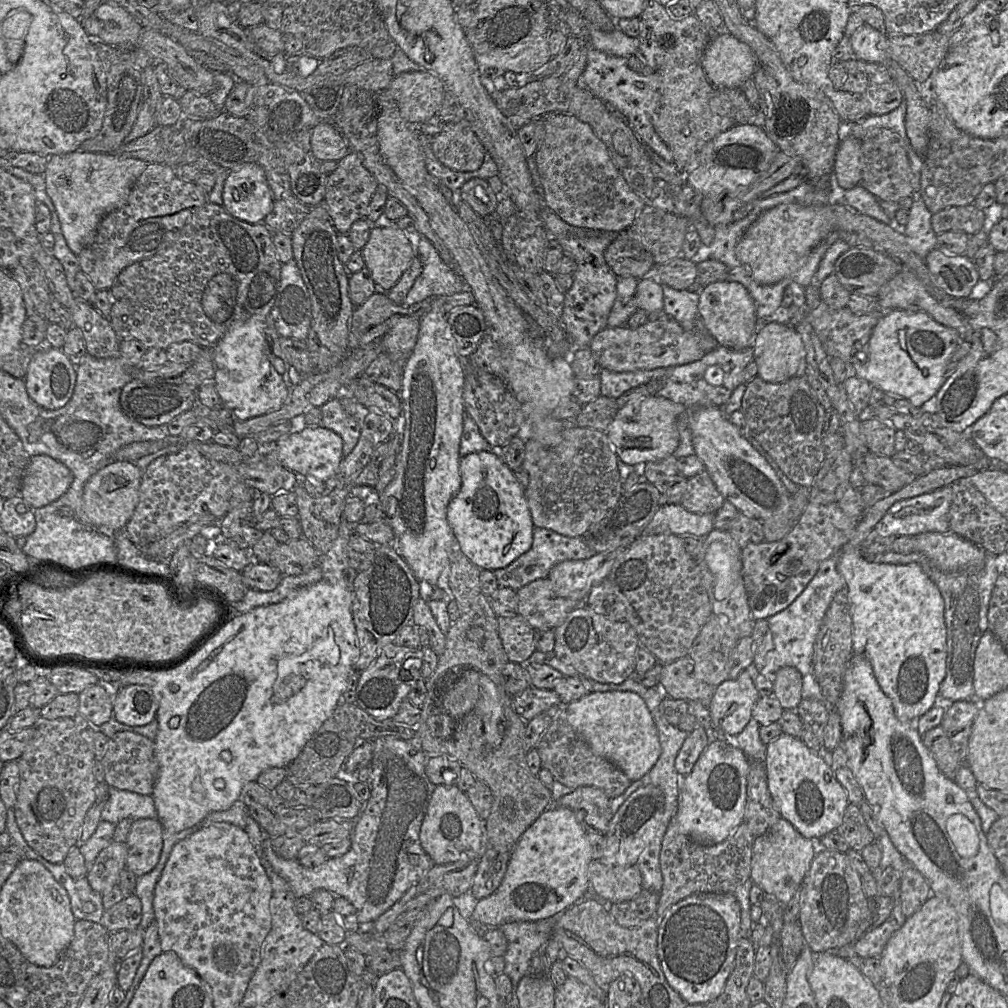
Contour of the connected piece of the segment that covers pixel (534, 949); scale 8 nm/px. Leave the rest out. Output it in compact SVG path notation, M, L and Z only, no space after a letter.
M564 912L536 921L512 921L499 926L508 941L504 954L504 973L512 982L511 995L516 996L519 981L530 974L530 961L537 952L545 952L552 931Z

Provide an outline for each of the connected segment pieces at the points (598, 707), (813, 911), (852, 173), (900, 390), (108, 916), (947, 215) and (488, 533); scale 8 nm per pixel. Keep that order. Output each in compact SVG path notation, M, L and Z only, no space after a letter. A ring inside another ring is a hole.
M597 691L566 706L568 722L598 756L617 766L630 781L649 773L661 754L658 732L644 700L631 691Z
M818 846L817 854L802 882L799 925L805 943L814 953L822 953L826 950L854 944L870 929L869 898L862 890L861 876L851 867L845 853L821 849Z
M851 135L840 141L835 155L833 174L837 184L843 190L852 189L860 183L861 146L861 140Z
M893 309L874 327L867 343L867 360L860 361L857 353L851 359L848 376L865 379L873 387L897 394L919 408L935 397L946 381L948 360L962 342L955 329L936 322L925 312Z
M136 894L123 898L104 910L101 924L111 933L136 929L142 919L142 904Z
M969 204L953 206L932 214L931 225L937 235L947 231L960 231L971 236L982 229L985 219L984 210Z
M479 451L460 459L461 488L447 507L447 521L460 550L481 569L497 570L528 551L533 522L525 490L498 451Z

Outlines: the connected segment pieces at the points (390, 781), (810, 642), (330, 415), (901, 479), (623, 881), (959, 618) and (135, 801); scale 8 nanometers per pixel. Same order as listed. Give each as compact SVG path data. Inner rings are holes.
M394 736L373 739L370 763L371 796L351 832L351 847L339 857L307 868L298 860L284 859L273 850L271 838L262 841L264 854L273 870L283 877L296 898L325 889L346 898L357 910L359 931L373 931L374 921L394 905L406 891L418 883L435 865L420 843L420 830L426 809L436 787L426 774L427 754L417 751L406 740Z
M838 555L823 560L802 593L784 610L767 618L772 632L773 649L768 653L766 664L760 673L772 677L784 666L792 666L802 676L802 698L825 701L822 690L813 674L812 655L814 643L822 620L835 594L845 587L844 579L837 570Z
M338 398L329 400L320 408L320 426L332 430L342 438L343 456L348 456L359 440L362 425L344 410Z
M868 453L865 456L864 473L854 467L850 477L850 485L852 487L863 487L866 484L876 484L892 494L917 477L897 467L890 457Z
M592 859L588 867L590 889L611 904L637 897L642 888L642 876L637 865L612 866Z
M895 552L883 553L878 564L906 565L919 564L927 576L936 584L944 601L944 617L946 625L947 659L946 674L939 695L952 702L973 700L974 658L975 651L983 634L988 630L987 612L992 591L999 576L995 565L997 555L988 554L984 567L978 571L943 571L929 558L917 552L901 554Z
M109 786L109 798L103 807L101 820L117 825L126 818L133 821L141 818L157 818L152 796Z

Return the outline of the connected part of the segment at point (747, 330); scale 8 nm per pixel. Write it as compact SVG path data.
M719 281L709 284L699 292L698 309L703 324L720 346L735 351L749 346L754 348L754 340L757 334L756 305L748 290L741 283Z

